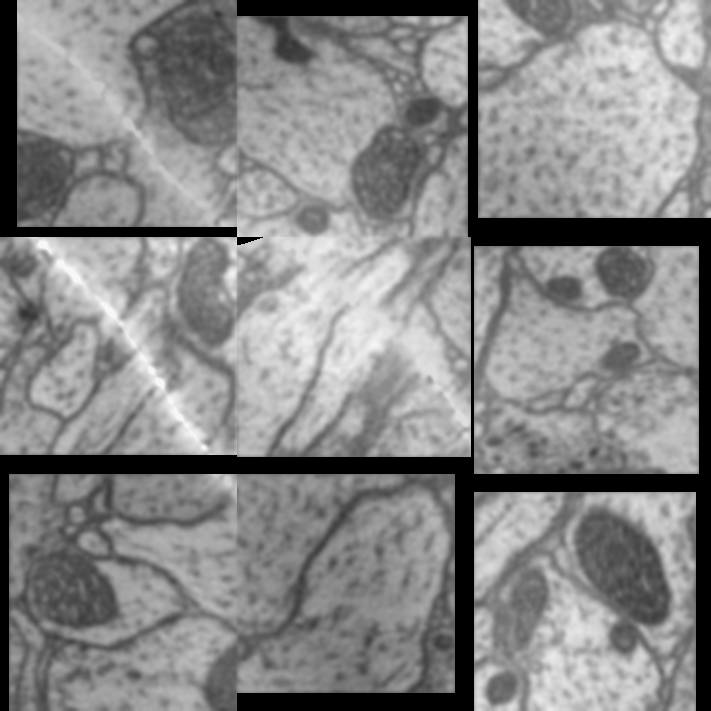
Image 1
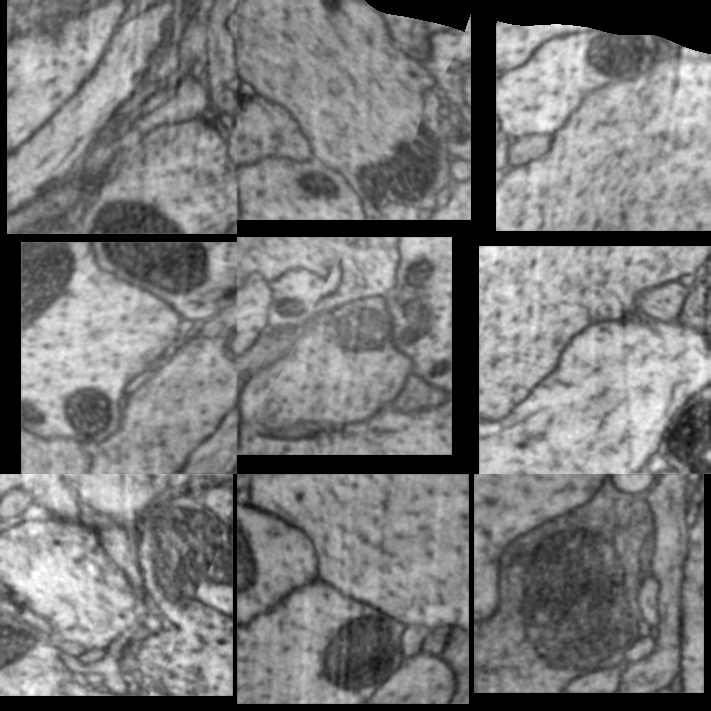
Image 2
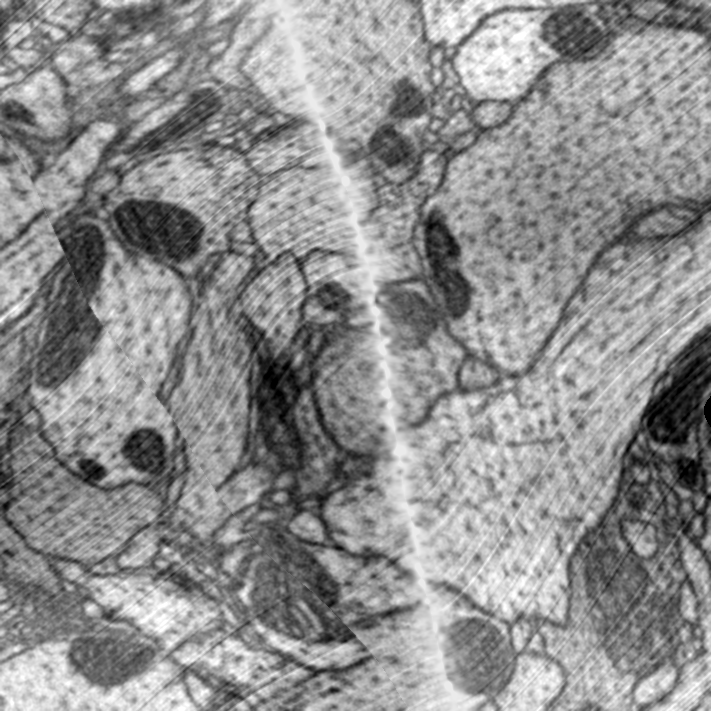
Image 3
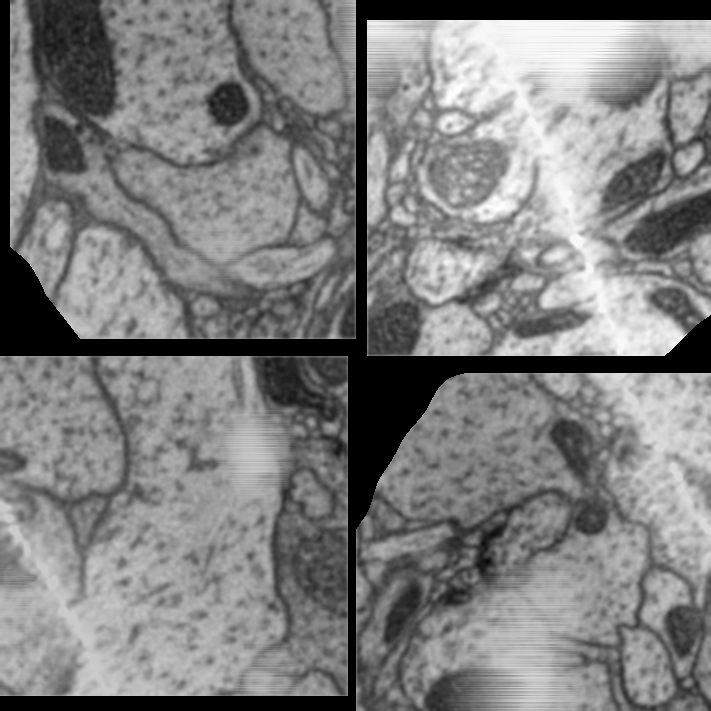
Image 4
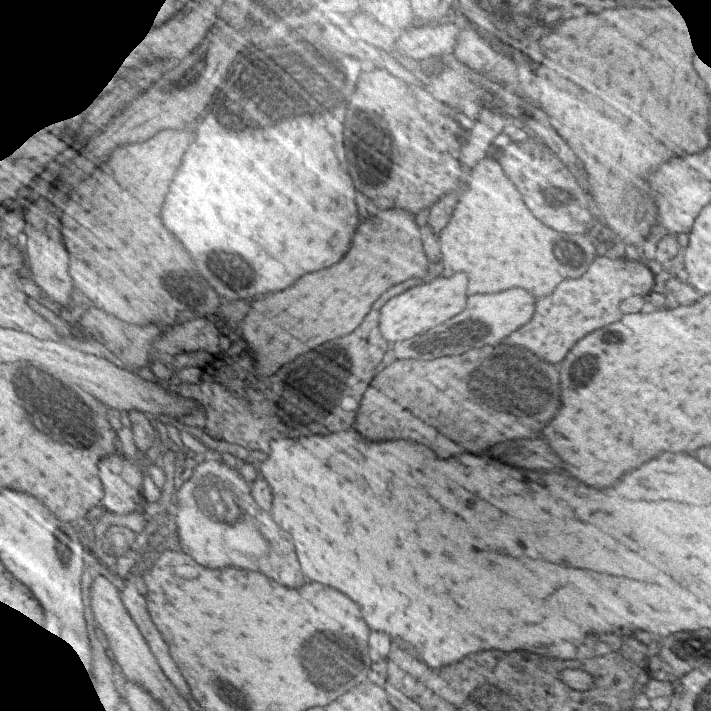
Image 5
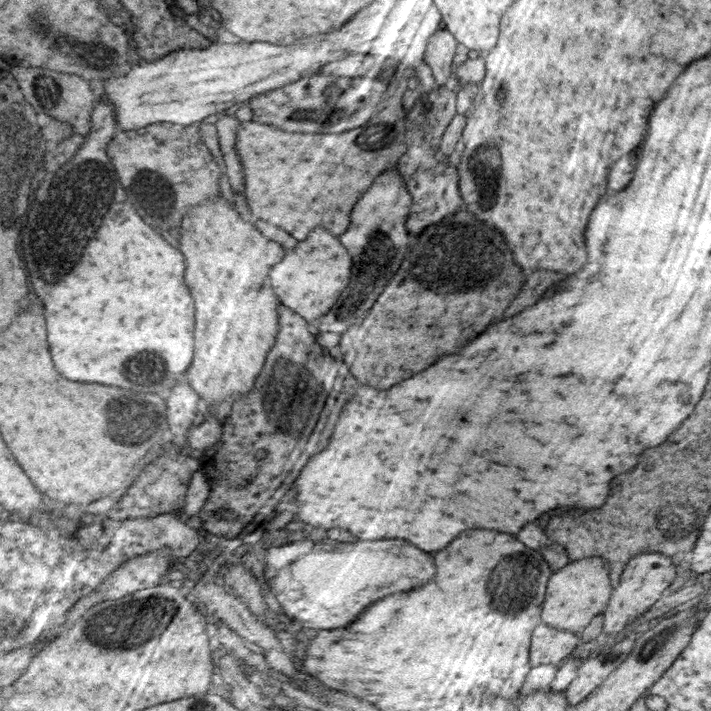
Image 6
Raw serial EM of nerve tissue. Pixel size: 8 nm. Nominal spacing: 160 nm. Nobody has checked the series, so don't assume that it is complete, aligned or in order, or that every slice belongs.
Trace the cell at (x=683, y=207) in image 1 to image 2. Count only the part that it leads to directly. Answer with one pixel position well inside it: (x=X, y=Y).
(x=663, y=303)

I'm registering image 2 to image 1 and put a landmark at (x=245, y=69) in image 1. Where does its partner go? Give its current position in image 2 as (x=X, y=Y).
(x=285, y=15)

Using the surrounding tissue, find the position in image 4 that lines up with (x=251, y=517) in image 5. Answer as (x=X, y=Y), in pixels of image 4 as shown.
(x=484, y=144)

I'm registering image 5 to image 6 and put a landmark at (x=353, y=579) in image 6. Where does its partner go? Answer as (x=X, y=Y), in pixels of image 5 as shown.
(x=243, y=543)

